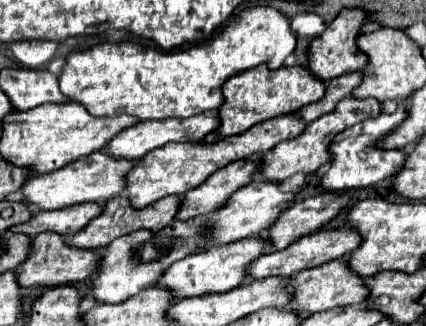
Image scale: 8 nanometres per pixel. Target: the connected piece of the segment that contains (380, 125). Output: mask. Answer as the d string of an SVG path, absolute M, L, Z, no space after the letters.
M407 103L399 105L395 113L381 113L375 119L367 119L363 123L357 123L355 127L349 127L349 131L339 133L333 143L333 161L327 169L327 173L321 179L321 185L329 191L345 191L345 189L357 189L357 187L369 187L377 185L383 179L389 179L397 175L407 161L407 151L405 149L383 149L379 143L395 131L405 119L407 119Z

